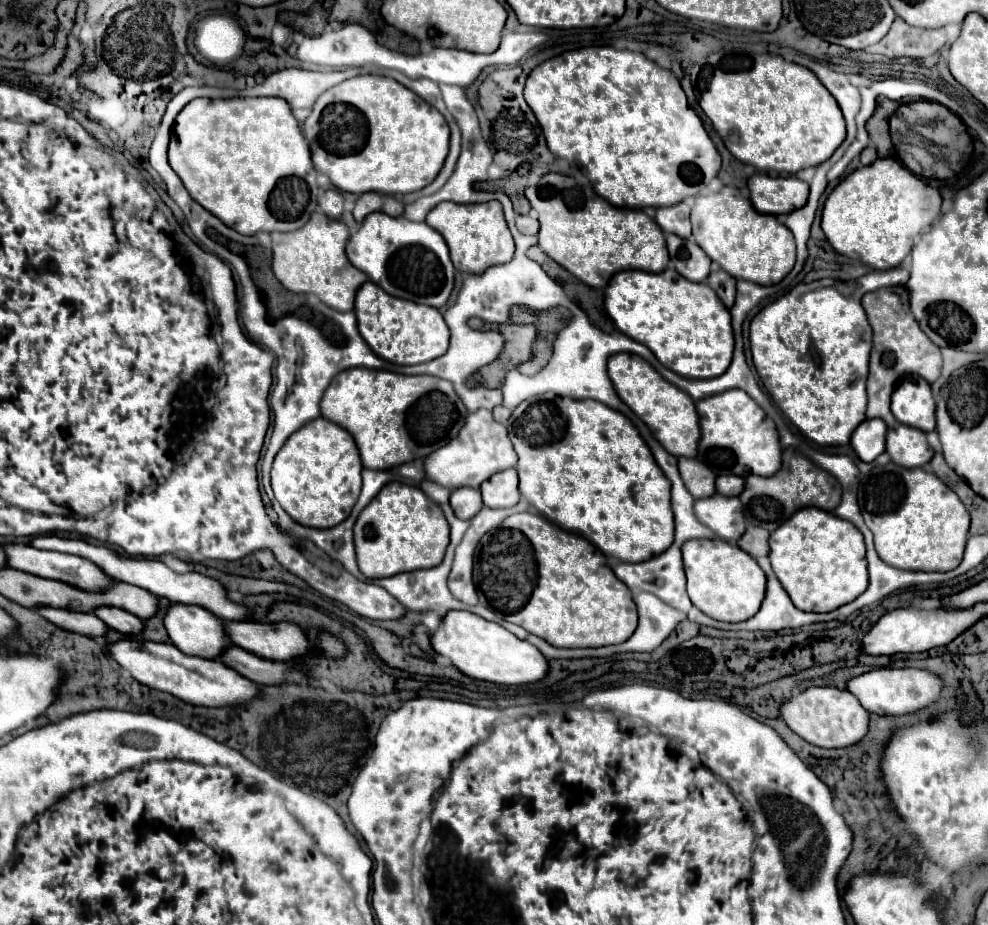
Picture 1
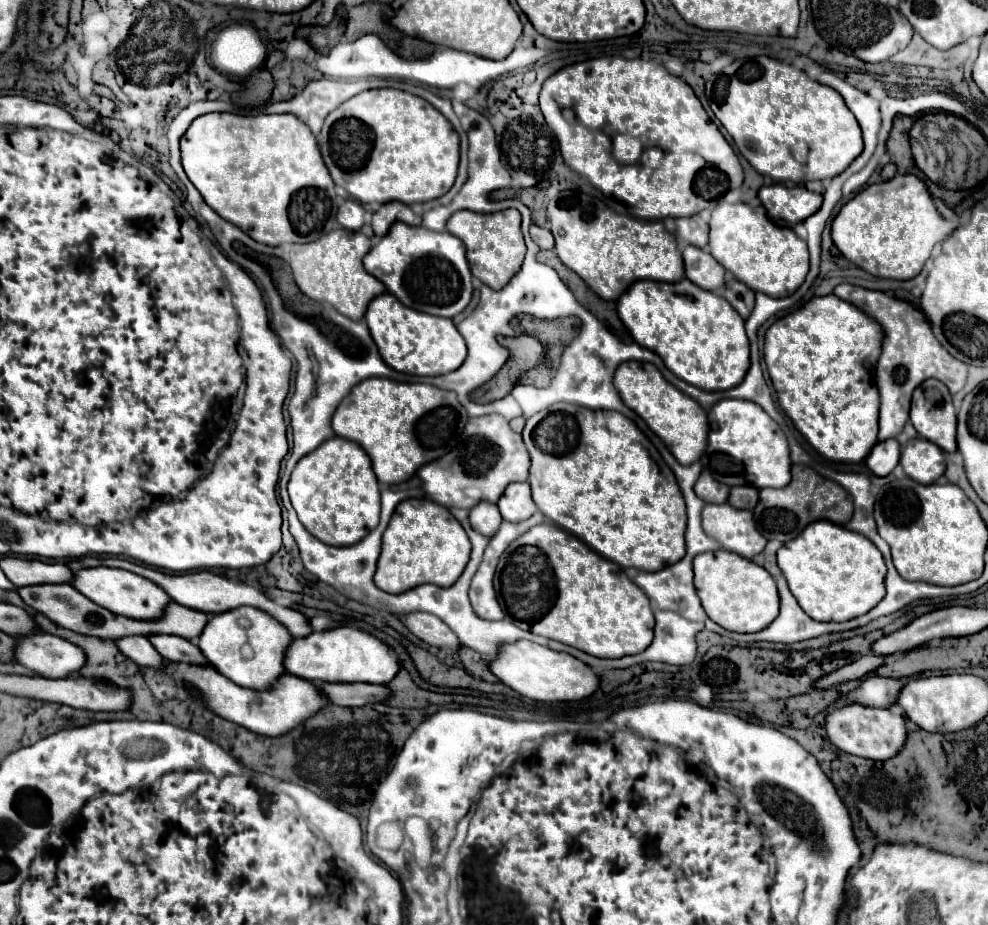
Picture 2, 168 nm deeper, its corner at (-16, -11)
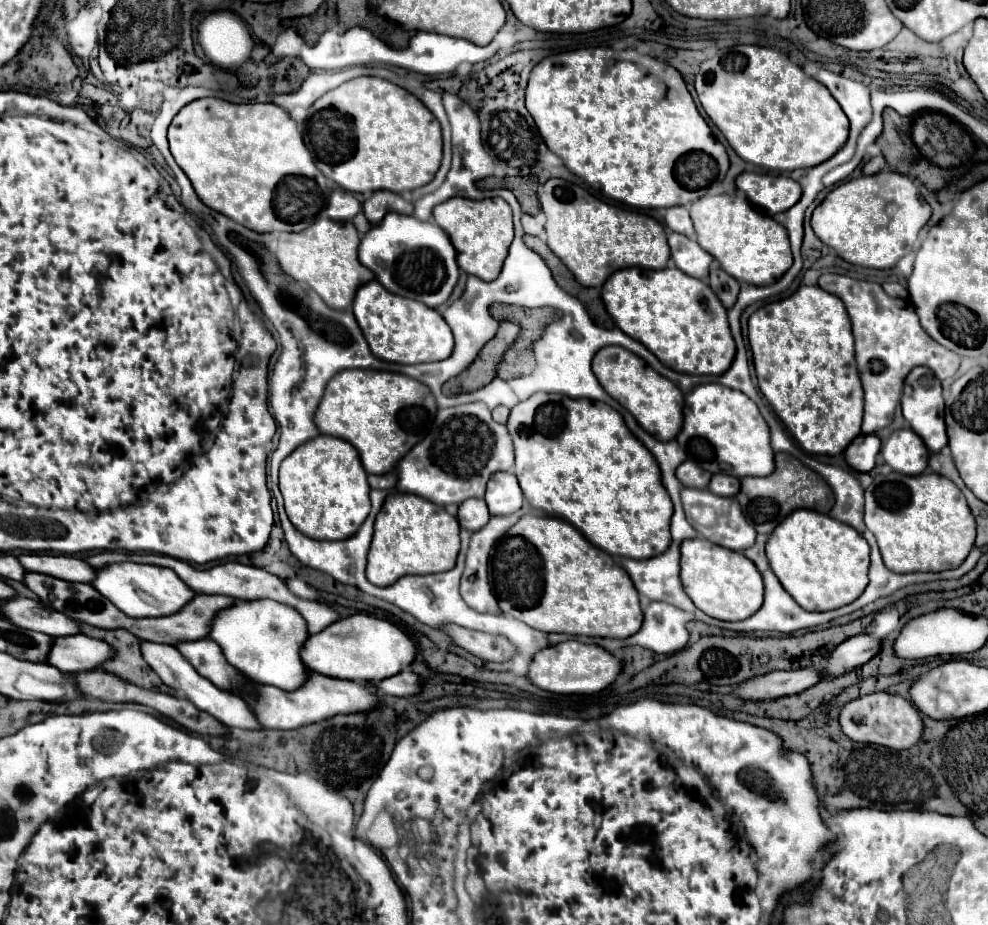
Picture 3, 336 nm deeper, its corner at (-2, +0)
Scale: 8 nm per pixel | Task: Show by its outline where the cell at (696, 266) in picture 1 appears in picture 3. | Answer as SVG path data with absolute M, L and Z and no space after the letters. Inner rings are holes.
M674 233L674 235L670 235L668 243L672 249L672 261L680 271L684 271L686 275L696 277L696 279L702 279L708 275L712 255L706 253L694 239Z

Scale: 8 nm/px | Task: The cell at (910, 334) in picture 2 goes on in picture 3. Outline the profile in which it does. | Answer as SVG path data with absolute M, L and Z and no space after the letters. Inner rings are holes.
M826 273L820 277L818 285L828 291L834 293L836 297L842 299L842 303L846 305L846 311L852 319L852 329L854 329L854 347L856 347L856 365L858 365L858 375L864 387L864 423L862 423L862 433L876 433L878 429L884 429L892 423L894 411L900 403L902 397L902 389L904 389L904 379L906 375L918 367L924 365L928 369L932 369L936 373L938 379L946 379L952 377L958 367L960 367L960 357L956 353L950 353L950 349L938 345L920 325L918 313L914 309L914 305L906 299L892 299L884 293L882 285L878 283L870 283L870 281L858 281L852 277L844 277L844 275L832 275Z

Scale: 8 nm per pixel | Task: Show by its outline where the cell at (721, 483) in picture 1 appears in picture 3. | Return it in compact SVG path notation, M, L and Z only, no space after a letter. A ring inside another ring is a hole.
M718 473L710 479L710 485L708 489L720 497L734 497L740 489L740 479L738 477L732 477L732 475L724 475L724 473Z

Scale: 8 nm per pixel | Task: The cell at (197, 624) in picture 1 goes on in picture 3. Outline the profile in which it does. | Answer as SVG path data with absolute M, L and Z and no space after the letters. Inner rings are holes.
M270 599L238 601L214 617L208 637L224 649L230 665L256 683L294 691L298 689L296 685L304 685L312 673L300 659L300 647L306 643L310 633L306 629L306 621L302 621L302 615L290 605L282 605Z

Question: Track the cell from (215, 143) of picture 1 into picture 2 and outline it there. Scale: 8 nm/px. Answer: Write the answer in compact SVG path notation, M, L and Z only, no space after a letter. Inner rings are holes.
M212 112L196 118L180 140L182 166L190 182L198 188L204 202L224 220L236 224L242 232L260 244L280 246L284 242L314 242L330 216L328 190L334 186L328 168L320 156L310 128L289 113L238 116Z

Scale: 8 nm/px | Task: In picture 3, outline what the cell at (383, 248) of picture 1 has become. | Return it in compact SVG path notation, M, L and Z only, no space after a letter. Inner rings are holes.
M388 213L364 235L358 257L390 293L420 301L428 307L442 305L460 277L456 251L448 235L432 221L420 221L412 215Z

